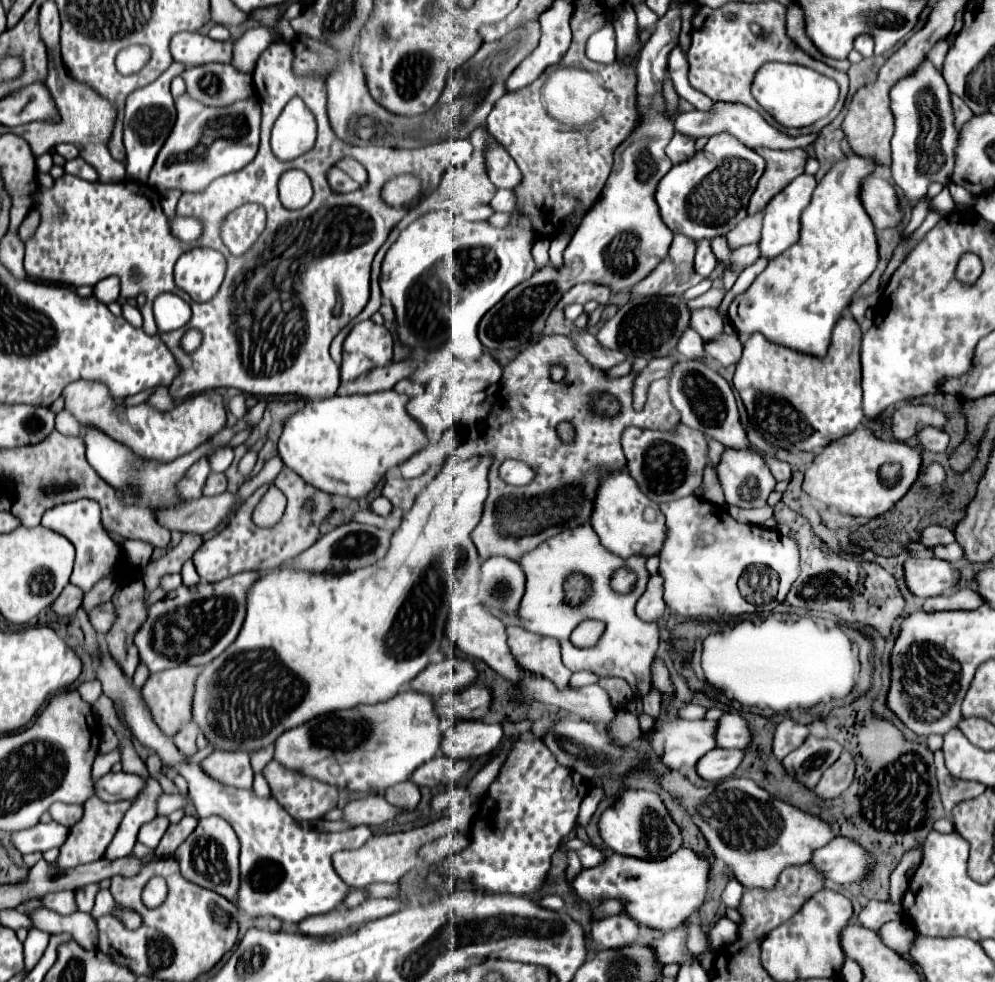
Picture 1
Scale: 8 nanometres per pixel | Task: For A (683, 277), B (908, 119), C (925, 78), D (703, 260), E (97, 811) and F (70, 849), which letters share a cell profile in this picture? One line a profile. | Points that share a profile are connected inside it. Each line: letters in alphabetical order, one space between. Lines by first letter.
A
B C
D
E F

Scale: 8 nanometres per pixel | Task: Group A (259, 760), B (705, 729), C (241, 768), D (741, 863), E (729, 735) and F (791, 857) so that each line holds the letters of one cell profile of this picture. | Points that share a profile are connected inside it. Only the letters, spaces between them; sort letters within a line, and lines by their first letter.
A
B
C
D F
E

